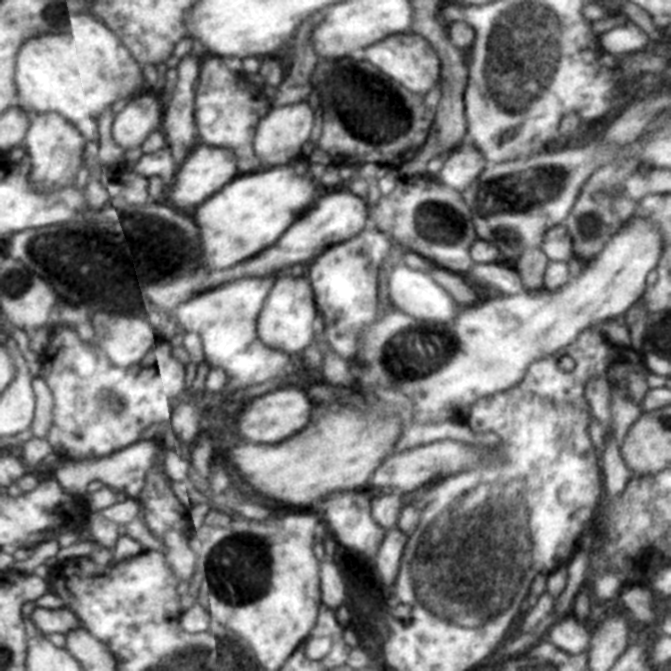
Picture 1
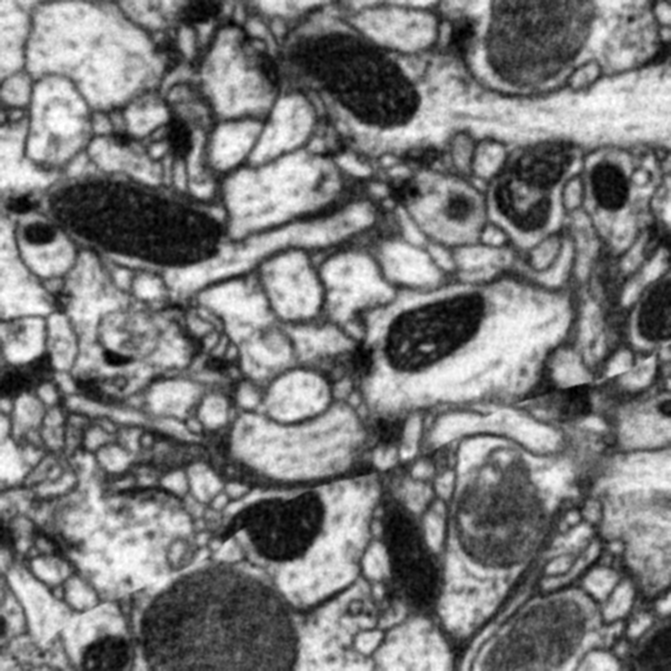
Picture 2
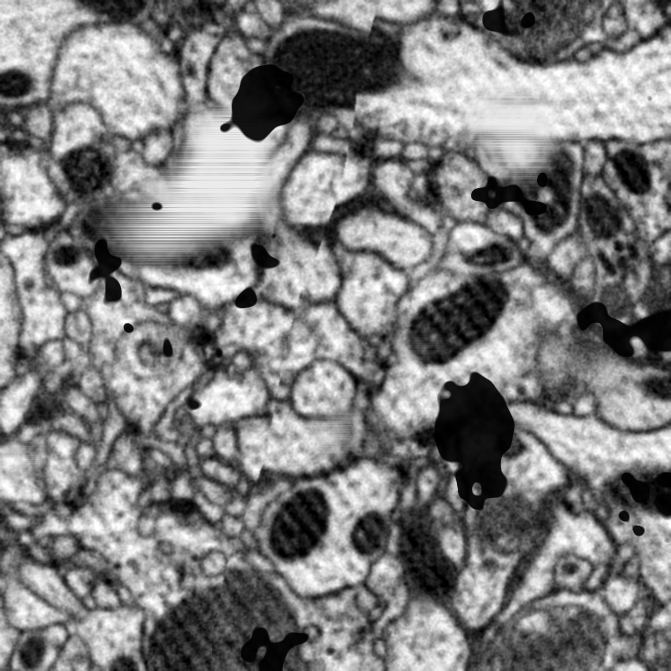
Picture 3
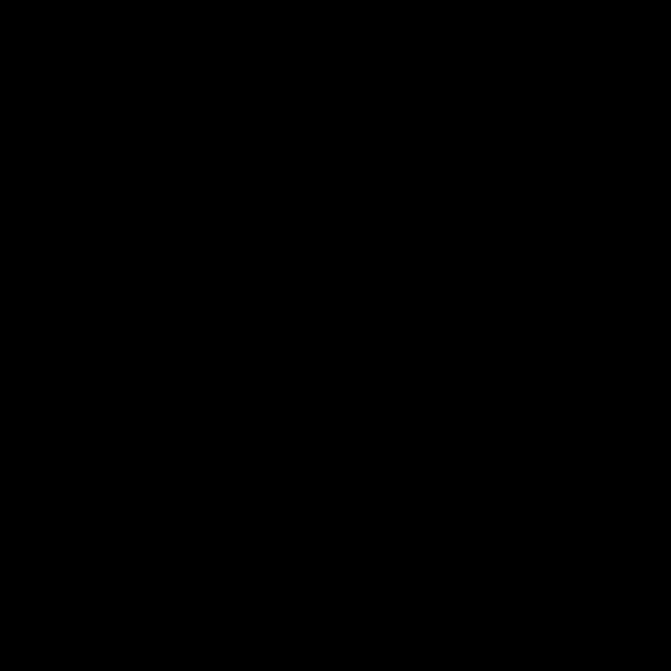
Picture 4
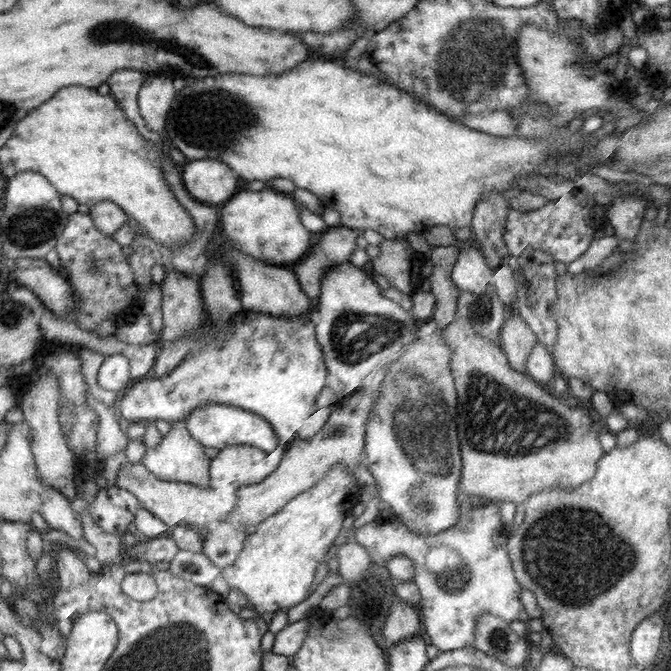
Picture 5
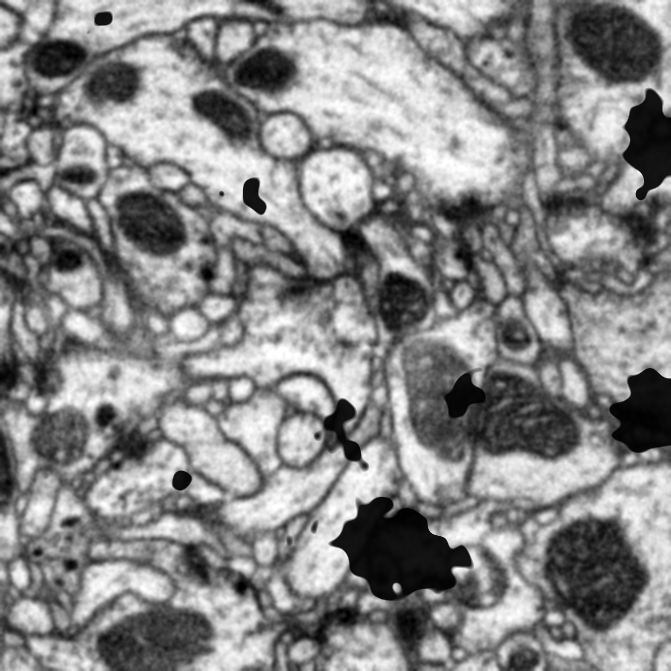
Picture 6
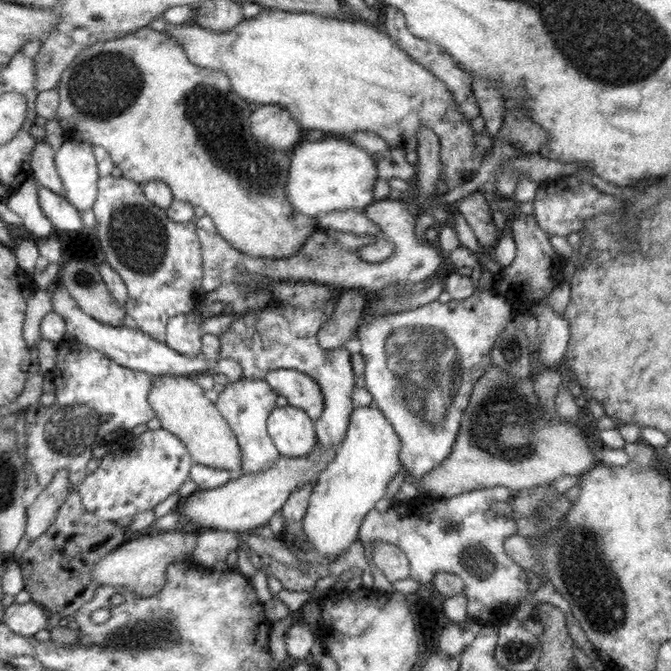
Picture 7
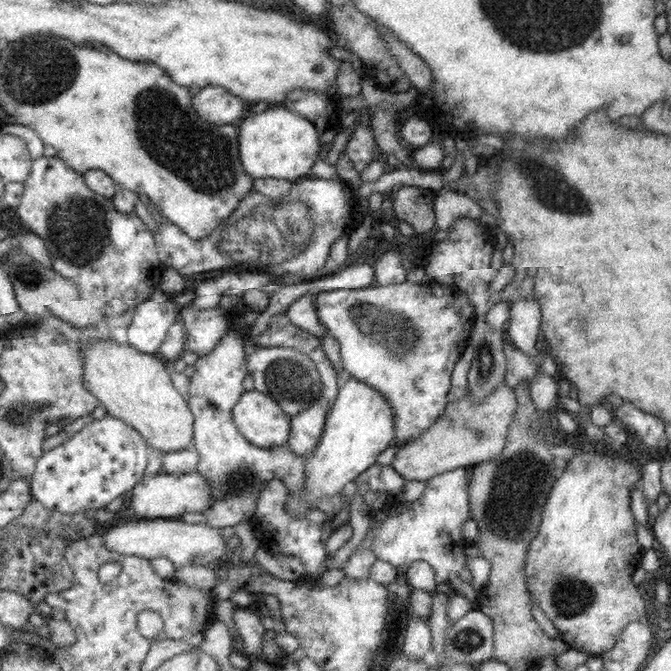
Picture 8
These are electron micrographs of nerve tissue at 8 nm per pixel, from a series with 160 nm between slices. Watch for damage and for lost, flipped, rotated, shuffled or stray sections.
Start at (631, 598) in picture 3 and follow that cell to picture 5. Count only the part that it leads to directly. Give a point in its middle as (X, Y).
(557, 669)

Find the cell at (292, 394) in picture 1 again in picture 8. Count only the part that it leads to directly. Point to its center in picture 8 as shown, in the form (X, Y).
(263, 424)

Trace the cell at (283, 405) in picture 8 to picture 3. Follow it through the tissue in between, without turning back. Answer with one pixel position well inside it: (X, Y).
(261, 328)

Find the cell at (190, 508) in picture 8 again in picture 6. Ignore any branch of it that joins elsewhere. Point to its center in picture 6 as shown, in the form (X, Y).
(284, 494)

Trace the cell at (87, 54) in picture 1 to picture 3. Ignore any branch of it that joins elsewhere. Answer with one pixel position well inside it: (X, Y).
(117, 68)

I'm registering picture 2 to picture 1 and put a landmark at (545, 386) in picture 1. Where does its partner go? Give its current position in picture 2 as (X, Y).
(548, 374)

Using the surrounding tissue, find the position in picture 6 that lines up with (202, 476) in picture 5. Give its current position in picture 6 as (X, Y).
(267, 440)

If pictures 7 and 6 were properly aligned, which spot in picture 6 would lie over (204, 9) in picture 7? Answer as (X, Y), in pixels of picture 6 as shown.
(213, 18)

